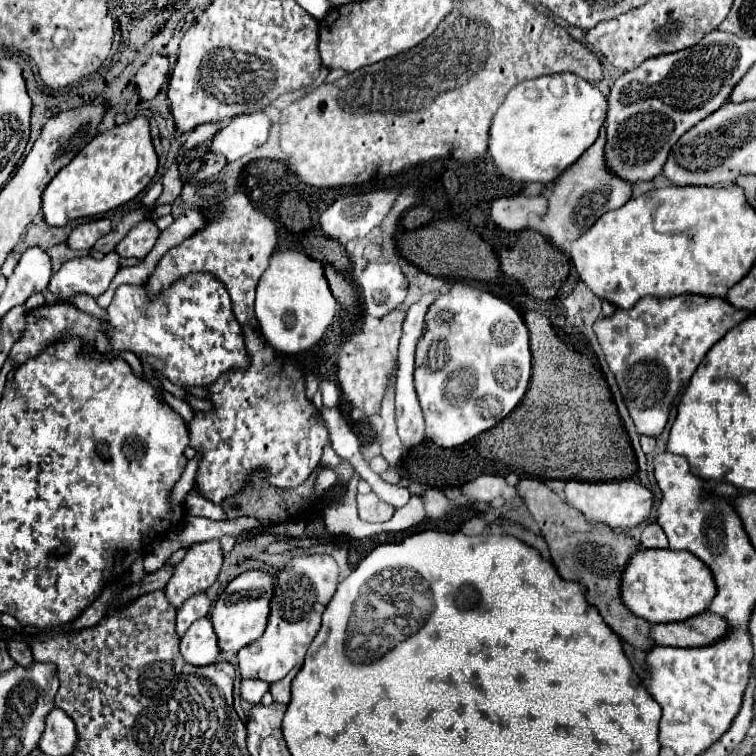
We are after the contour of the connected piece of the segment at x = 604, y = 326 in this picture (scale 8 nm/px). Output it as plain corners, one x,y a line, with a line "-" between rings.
685,294
671,298
647,296
631,310
617,310
611,318
595,322
593,330
639,434
659,436
663,432
679,386
689,382
711,346
747,316
747,310
731,306
725,298

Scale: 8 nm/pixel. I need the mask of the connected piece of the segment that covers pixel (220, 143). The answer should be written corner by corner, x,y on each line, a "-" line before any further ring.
265,112
241,114
233,118
219,134
215,134
215,138
211,140
211,148
213,152
219,152
229,162
233,162
265,144
269,130
271,120

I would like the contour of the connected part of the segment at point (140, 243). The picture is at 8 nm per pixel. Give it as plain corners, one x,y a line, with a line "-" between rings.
143,220
143,222
135,224
127,232
127,236
115,246
115,252
121,258
137,258
137,260
141,260
155,246
157,234
159,234
157,226
151,220

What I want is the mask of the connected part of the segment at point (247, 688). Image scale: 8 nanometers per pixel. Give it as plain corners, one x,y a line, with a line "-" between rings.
249,678
241,682
241,696
251,702
251,704
259,704
263,694
269,690
269,684
265,680
257,680
257,678

